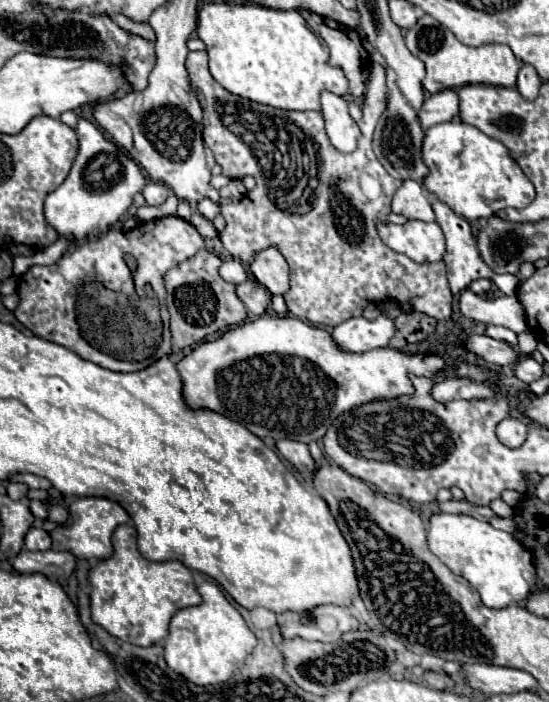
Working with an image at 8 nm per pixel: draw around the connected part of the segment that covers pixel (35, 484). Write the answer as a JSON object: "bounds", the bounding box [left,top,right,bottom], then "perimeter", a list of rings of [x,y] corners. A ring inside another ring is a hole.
{"bounds":[9,474,51,490],"perimeter":[[[13,474],[9,480],[11,482],[25,482],[29,488],[43,488],[43,490],[51,488],[51,482],[47,478],[41,478],[35,474]]]}

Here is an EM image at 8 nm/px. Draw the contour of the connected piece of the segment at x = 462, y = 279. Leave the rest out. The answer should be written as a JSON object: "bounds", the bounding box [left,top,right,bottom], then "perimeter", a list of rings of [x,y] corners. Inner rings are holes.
{"bounds":[433,200,520,295],"perimeter":[[[435,200],[433,202],[433,210],[435,210],[435,216],[437,216],[437,224],[441,226],[443,234],[445,234],[445,240],[447,240],[447,250],[445,250],[445,256],[443,256],[443,262],[447,264],[447,278],[449,278],[449,284],[451,284],[451,292],[453,294],[459,294],[461,290],[465,290],[473,280],[477,278],[490,278],[498,289],[505,295],[515,295],[517,287],[520,284],[517,276],[512,274],[495,274],[481,258],[479,250],[477,250],[477,240],[473,236],[473,230],[471,230],[471,224],[455,214],[447,204]]]}

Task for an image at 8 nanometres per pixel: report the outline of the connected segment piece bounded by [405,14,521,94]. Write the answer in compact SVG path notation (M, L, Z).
M425 14L417 20L413 28L405 34L405 44L413 56L425 62L427 76L423 78L423 88L429 94L437 94L447 88L461 88L465 84L491 84L491 86L515 86L521 62L515 58L507 44L487 44L471 48L461 44L451 30L447 30L433 16Z

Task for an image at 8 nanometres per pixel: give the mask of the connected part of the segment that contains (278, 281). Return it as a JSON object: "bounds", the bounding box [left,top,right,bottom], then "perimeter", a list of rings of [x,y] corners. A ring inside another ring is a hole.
{"bounds":[251,246,289,294],"perimeter":[[[267,246],[253,256],[251,272],[271,292],[283,294],[289,288],[289,266],[277,246]]]}

